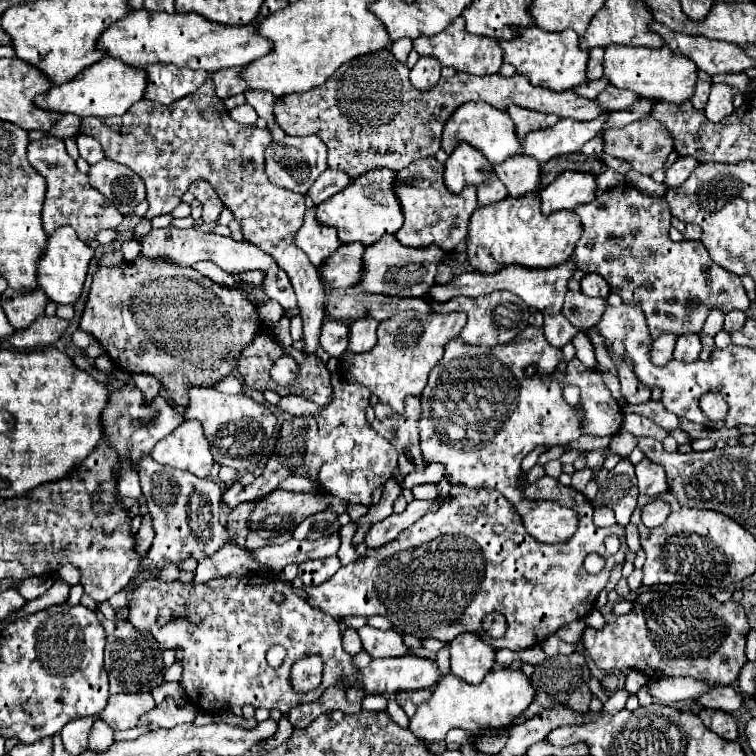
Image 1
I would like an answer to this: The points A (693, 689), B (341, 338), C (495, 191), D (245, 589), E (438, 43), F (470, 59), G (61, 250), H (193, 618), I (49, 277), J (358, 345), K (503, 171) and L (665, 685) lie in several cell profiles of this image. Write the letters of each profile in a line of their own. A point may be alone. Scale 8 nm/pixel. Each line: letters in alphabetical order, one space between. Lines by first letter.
A L
B
C
D H
E F
G I
J
K

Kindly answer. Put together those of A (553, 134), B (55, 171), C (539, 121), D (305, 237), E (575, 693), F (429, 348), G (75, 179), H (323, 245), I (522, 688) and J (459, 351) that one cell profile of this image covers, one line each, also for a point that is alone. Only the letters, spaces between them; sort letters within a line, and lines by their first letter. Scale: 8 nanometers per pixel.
A
B G
C
D H
E
F
I
J

